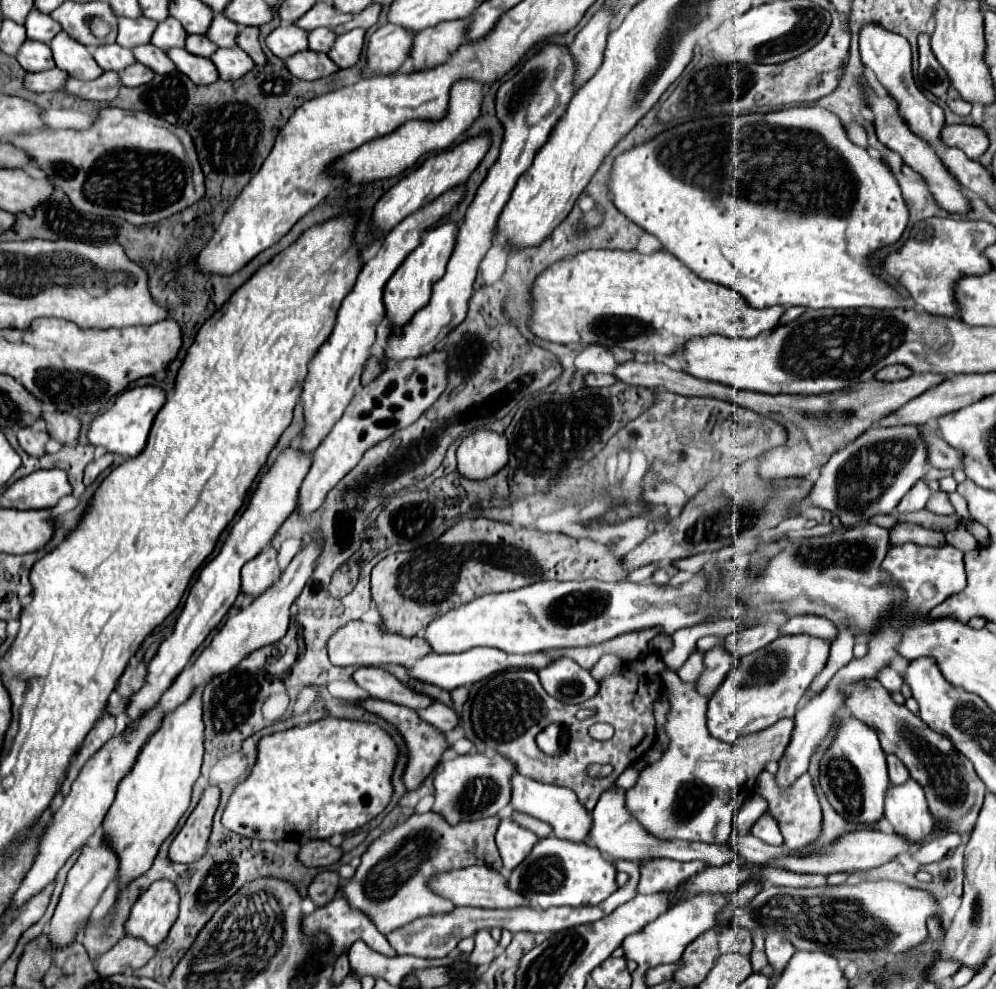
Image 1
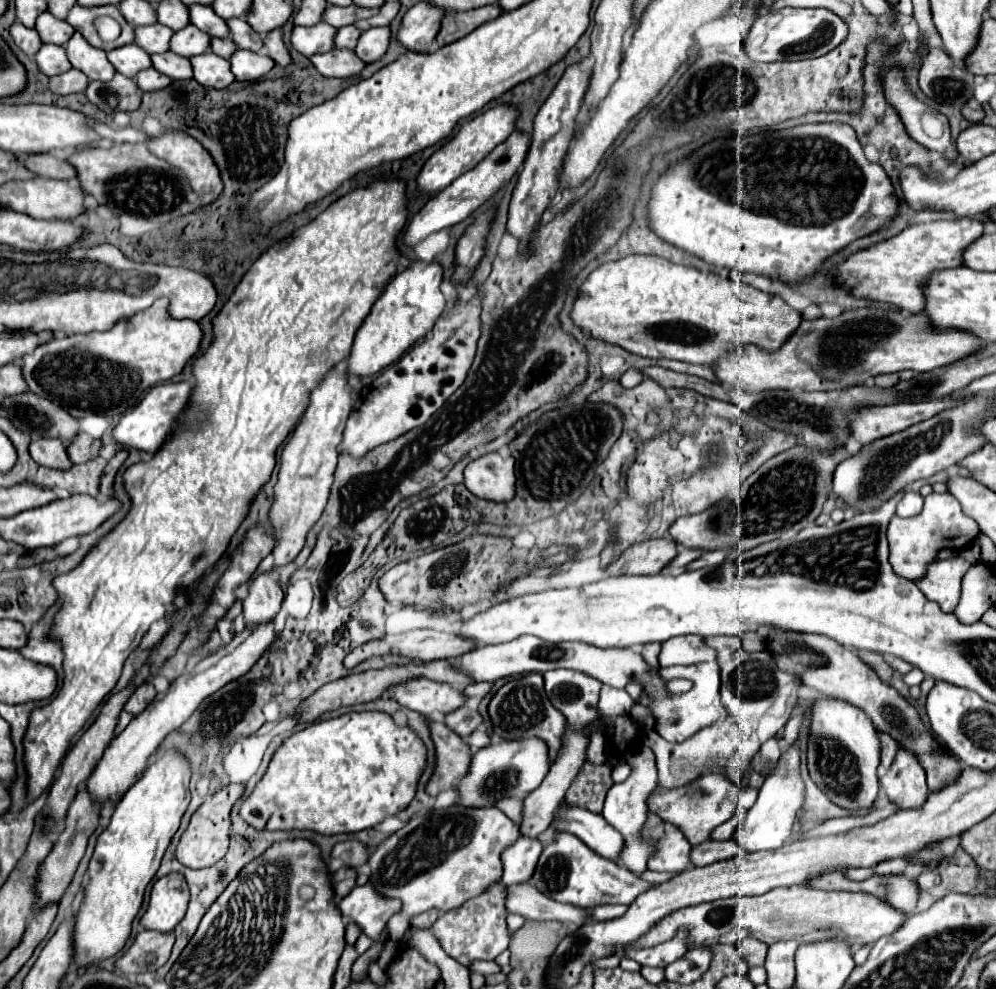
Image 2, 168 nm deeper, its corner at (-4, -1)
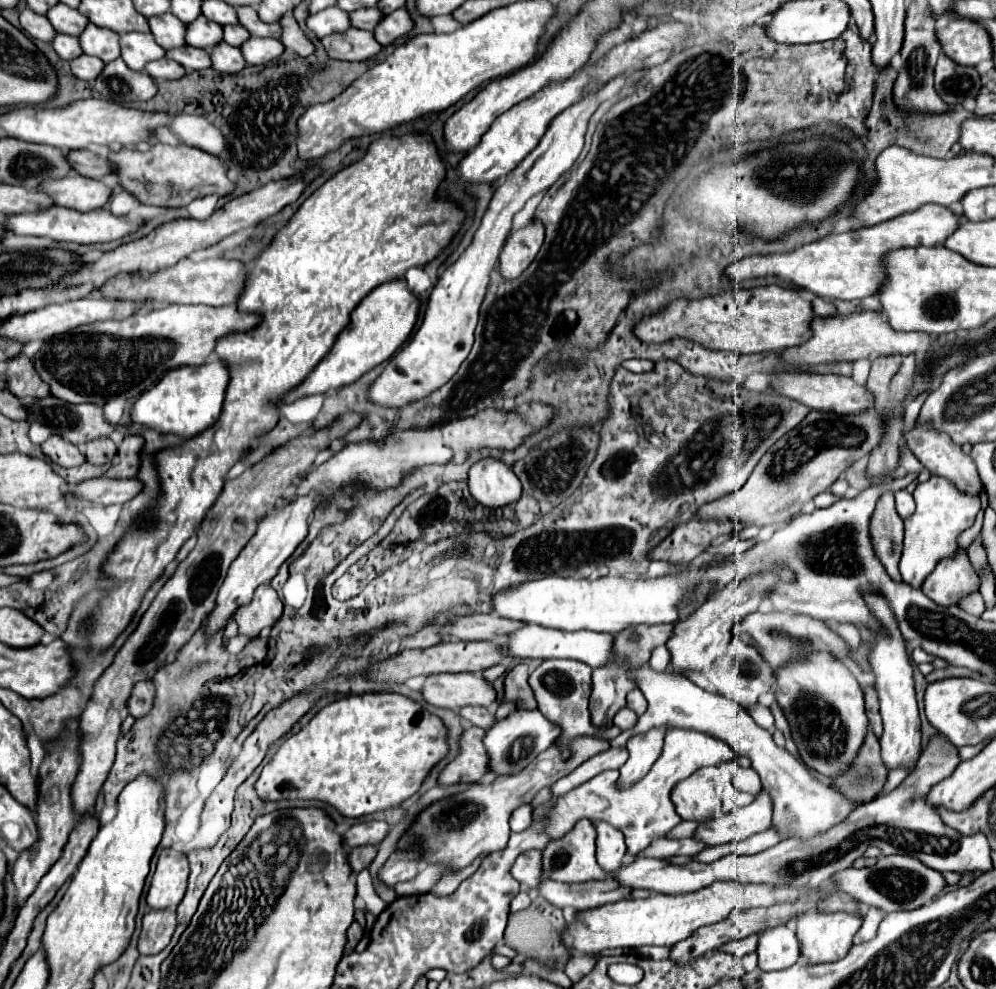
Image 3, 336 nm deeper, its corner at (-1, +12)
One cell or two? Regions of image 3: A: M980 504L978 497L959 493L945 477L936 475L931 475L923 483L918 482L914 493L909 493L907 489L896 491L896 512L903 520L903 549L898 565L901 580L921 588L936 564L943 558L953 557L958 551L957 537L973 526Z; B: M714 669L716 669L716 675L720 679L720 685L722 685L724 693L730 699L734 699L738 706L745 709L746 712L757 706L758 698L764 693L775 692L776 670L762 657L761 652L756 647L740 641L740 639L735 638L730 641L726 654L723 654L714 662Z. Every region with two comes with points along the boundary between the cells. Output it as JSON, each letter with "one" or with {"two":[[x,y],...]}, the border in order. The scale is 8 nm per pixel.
{"A":{"two":[[913,493],[913,512],[902,519]]},"B":"one"}

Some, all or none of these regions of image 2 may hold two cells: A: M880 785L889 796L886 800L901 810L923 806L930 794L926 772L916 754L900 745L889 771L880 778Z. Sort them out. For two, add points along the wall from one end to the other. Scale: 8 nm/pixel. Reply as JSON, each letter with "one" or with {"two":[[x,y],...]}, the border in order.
{"A":"one"}

